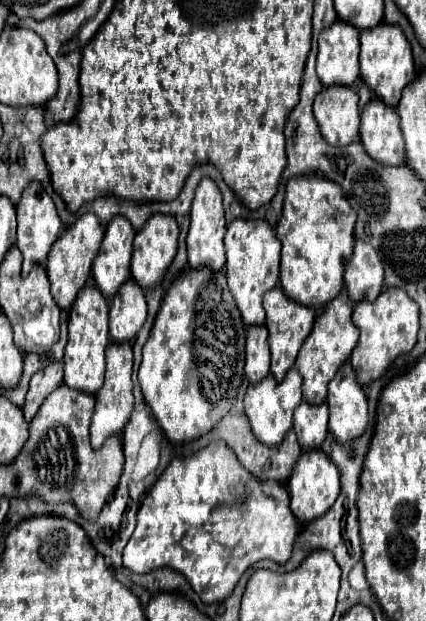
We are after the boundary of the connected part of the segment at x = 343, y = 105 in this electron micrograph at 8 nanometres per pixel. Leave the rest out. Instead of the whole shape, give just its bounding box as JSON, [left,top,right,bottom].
[314,85,360,145]

